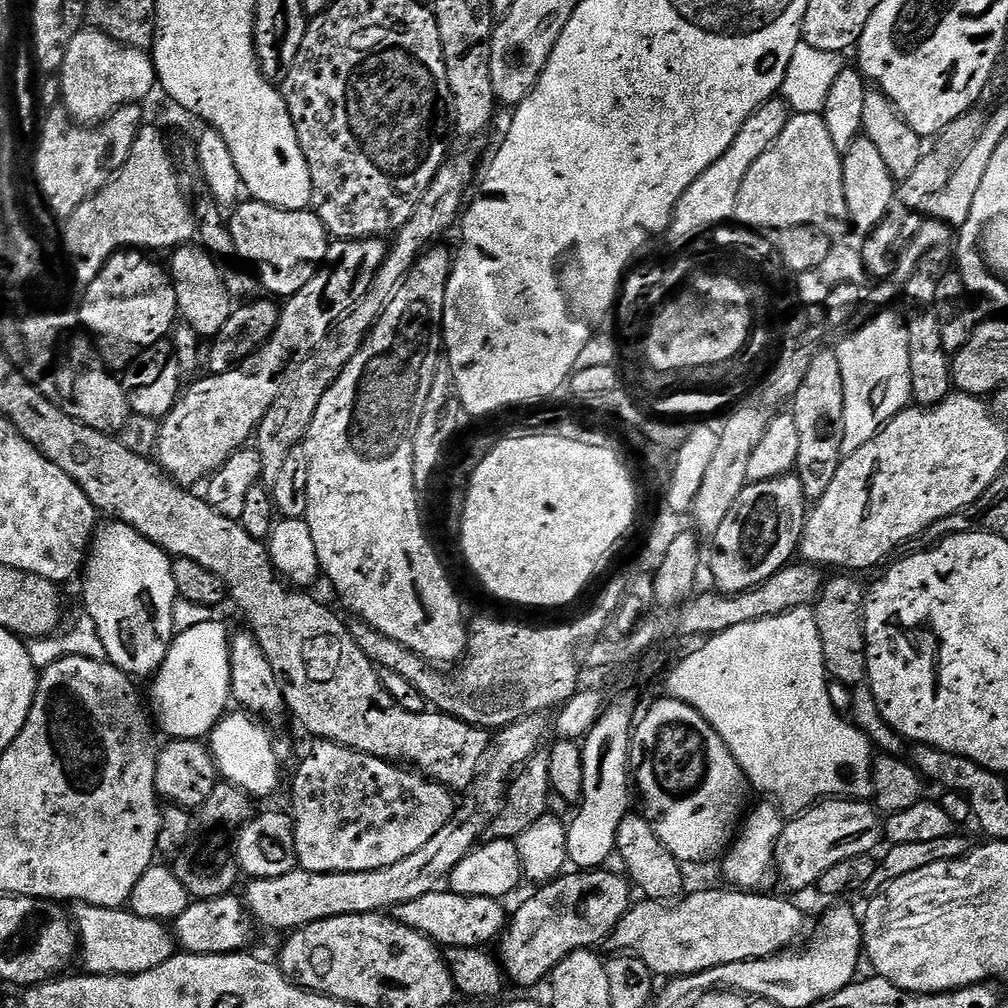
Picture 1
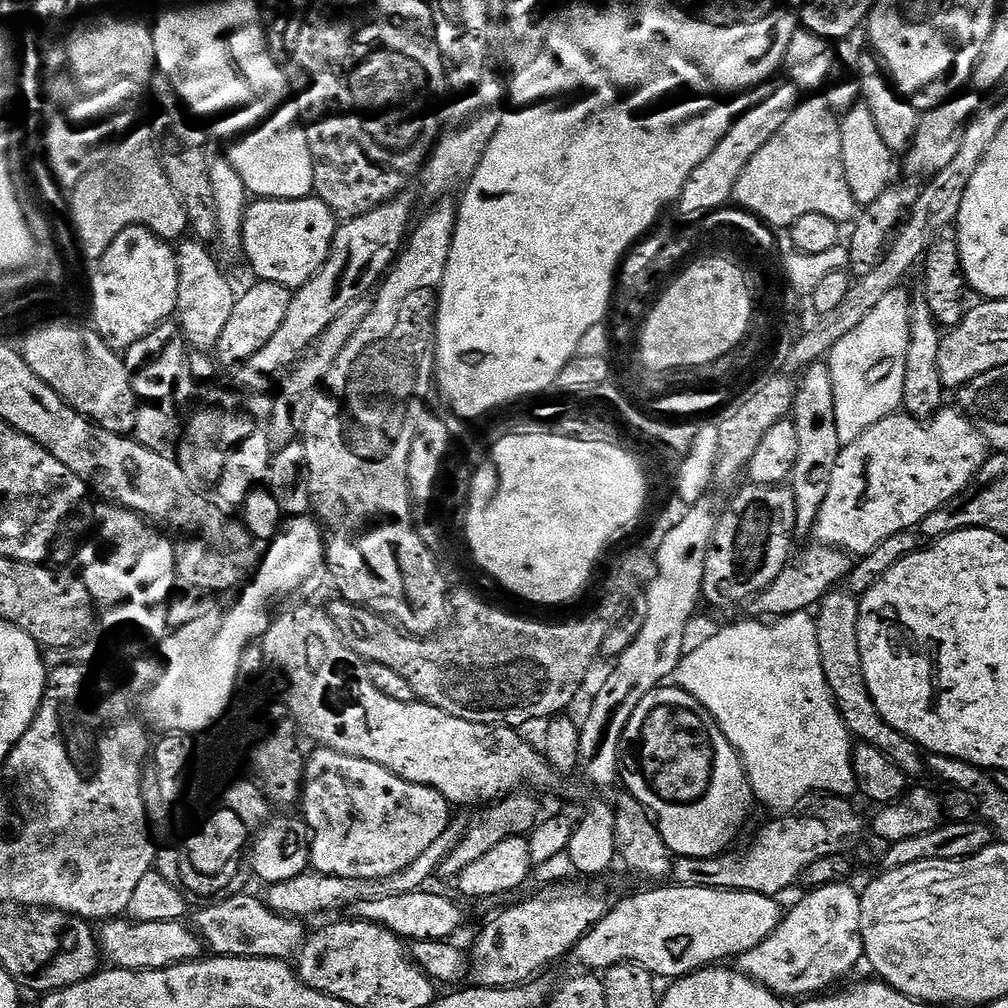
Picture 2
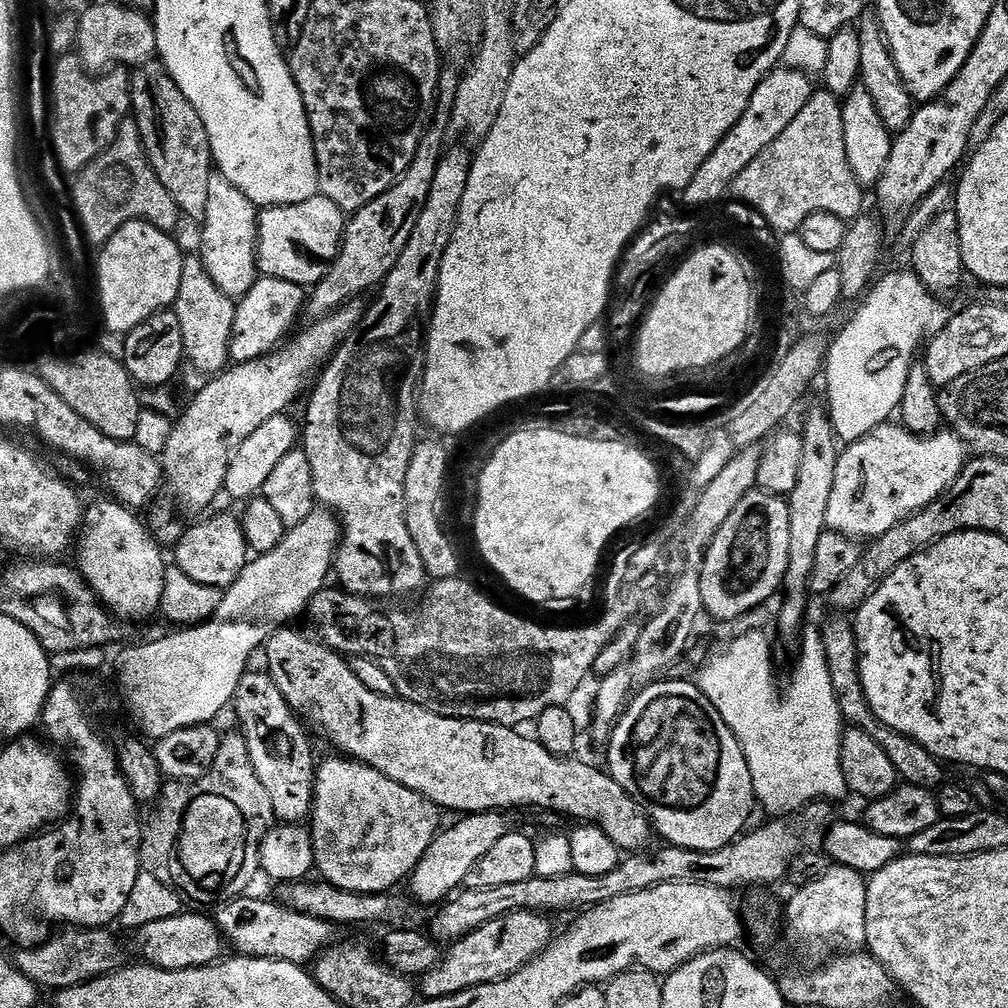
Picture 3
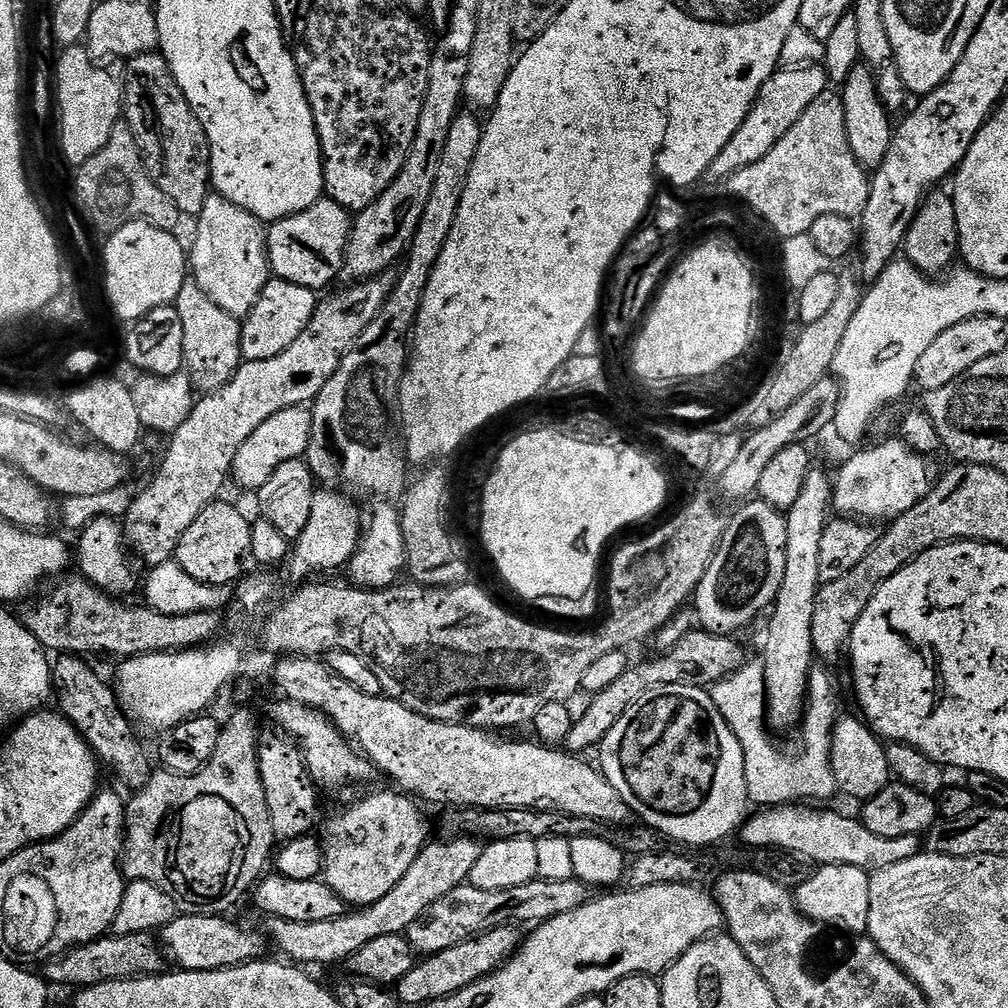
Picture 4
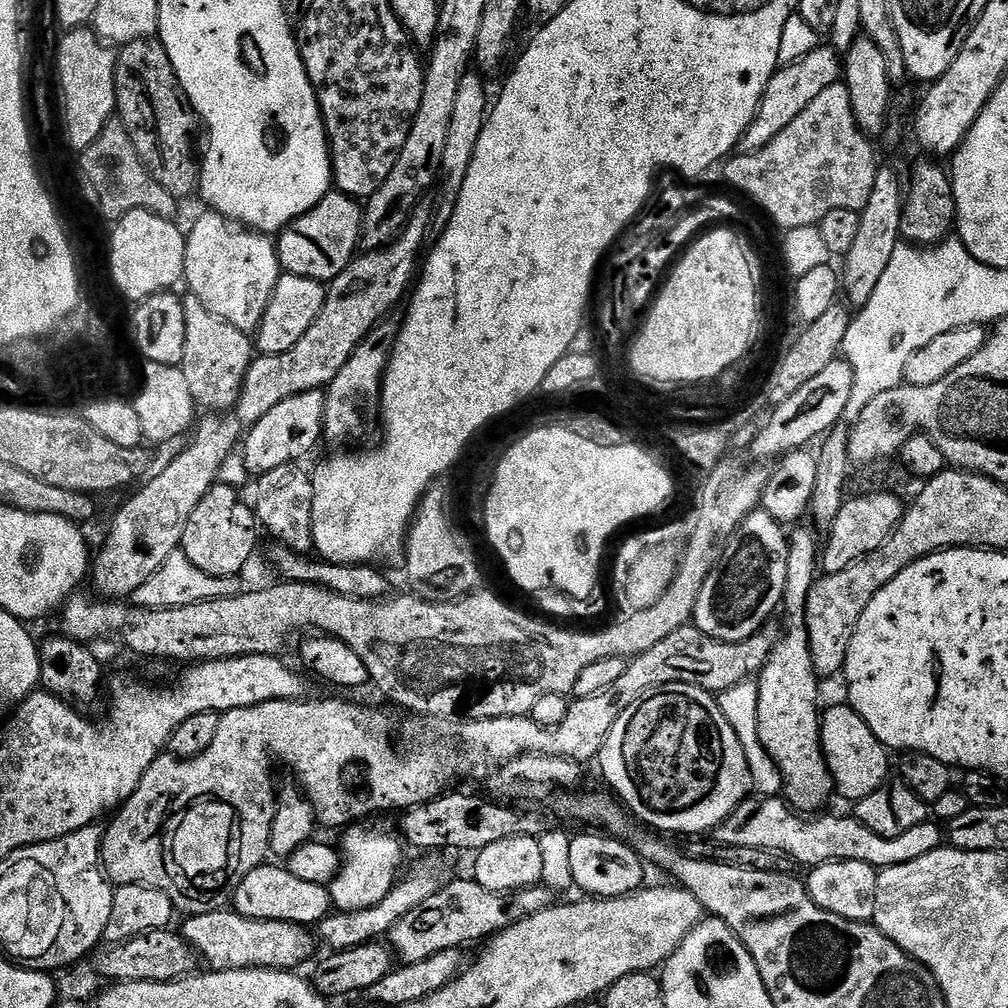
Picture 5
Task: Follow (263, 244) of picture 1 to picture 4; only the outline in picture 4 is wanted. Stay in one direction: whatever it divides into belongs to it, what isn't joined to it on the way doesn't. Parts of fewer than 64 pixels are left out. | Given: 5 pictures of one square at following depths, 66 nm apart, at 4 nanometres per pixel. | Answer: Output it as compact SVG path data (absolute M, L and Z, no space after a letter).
M322 198L306 210L275 221L267 229L268 267L278 280L294 282L313 290L321 290L341 275L353 217L338 202Z

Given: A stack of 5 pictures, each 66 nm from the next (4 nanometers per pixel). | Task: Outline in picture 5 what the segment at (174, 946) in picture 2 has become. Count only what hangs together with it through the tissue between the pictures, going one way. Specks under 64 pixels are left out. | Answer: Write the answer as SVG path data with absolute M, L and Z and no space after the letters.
M225 910L223 912L211 912L210 914L198 914L197 916L188 916L185 919L182 935L188 941L197 957L204 960L209 969L225 972L226 970L242 970L243 968L279 968L281 970L299 969L299 964L304 964L316 952L318 940L315 935L312 936L307 927L302 924L291 924L281 920L255 920L246 918L234 910Z

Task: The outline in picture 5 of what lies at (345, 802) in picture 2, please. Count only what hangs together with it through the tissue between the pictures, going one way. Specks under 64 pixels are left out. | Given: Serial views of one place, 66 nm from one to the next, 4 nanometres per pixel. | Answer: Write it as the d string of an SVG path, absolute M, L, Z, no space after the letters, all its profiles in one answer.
M361 822L343 829L344 841L338 844L343 863L332 883L327 885L335 911L370 910L370 906L378 906L378 902L382 902L382 898L386 898L386 894L390 894L390 890L398 883L400 863L404 860L404 852L406 853L401 837L396 834L391 836L380 828L367 828L368 826Z

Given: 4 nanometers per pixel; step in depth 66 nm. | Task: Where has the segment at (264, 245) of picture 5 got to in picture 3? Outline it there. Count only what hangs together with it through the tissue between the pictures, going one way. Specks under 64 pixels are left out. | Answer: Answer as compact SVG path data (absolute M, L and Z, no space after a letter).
M219 174L210 178L210 198L206 201L206 214L202 221L204 233L200 240L204 245L198 249L210 278L214 278L214 286L233 298L243 298L255 286L258 279L256 267L256 235L258 234L258 208L242 190L238 190L229 180Z

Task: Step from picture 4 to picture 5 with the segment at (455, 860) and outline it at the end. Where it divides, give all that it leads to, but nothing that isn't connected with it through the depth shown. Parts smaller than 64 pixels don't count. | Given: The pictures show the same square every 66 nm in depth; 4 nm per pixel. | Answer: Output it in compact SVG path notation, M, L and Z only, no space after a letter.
M428 854L425 856L428 857L418 861L409 872L408 877L406 874L396 883L390 890L390 894L386 894L386 898L382 898L382 902L378 902L378 906L370 906L370 910L356 910L354 912L333 911L325 916L318 925L319 939L323 943L325 940L332 952L345 952L354 946L370 944L387 937L391 928L400 919L405 918L406 914L416 907L422 906L422 902L433 897L434 894L438 894L454 879L454 873L436 857L439 855Z

